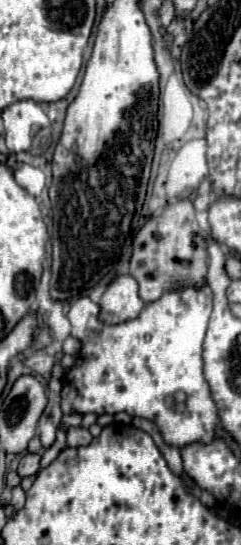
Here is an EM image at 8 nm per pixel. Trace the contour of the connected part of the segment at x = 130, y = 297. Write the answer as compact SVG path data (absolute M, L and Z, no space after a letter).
M121 275L103 293L99 301L99 319L107 325L123 323L135 319L143 305L145 303L137 293L137 281L133 281L131 275Z

